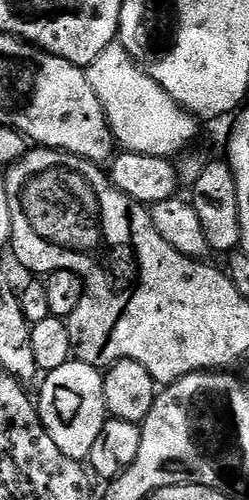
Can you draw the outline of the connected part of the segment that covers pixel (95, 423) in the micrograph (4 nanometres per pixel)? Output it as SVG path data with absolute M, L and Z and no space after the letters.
M71 360L60 368L49 371L41 379L42 391L36 394L38 415L48 436L52 436L52 444L56 444L56 448L60 448L64 456L89 459L92 444L96 444L96 436L100 436L100 428L104 428L108 417L103 377L103 371L99 367Z

